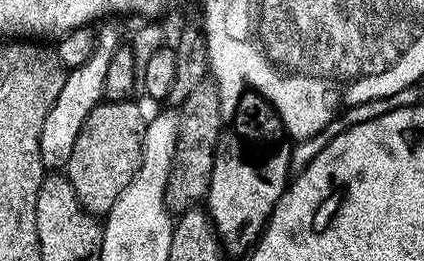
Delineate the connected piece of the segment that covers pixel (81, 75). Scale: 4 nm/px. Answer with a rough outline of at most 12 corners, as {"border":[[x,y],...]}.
{"border":[[97,29],[88,62],[66,73],[44,118],[41,148],[64,164],[101,104],[118,32]]}

